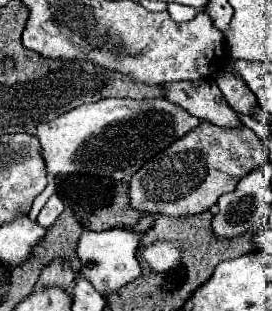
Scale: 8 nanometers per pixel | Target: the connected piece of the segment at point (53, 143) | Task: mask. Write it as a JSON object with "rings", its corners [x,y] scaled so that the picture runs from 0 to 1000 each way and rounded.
{"rings":[[[386,315],[371,328],[313,334],[268,347],[188,392],[151,392],[129,418],[129,437],[151,469],[151,508],[165,521],[165,553],[188,566],[217,559],[335,559],[335,566],[386,566],[415,579],[467,585],[540,508],[570,502],[577,489],[607,482],[643,450],[673,444],[688,424],[732,405],[732,386],[702,373],[665,341],[621,328],[614,315],[540,315],[540,322],[482,322],[482,315]]]}

